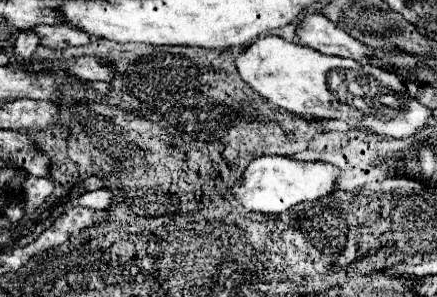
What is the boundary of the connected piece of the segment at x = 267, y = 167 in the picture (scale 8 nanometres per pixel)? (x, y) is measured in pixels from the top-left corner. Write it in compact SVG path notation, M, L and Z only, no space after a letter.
M260 156L252 160L242 174L240 180L234 184L236 200L256 212L264 214L282 214L294 204L300 204L304 200L318 200L336 190L336 178L340 176L338 166L326 164L326 162L300 162L292 160L288 156Z

